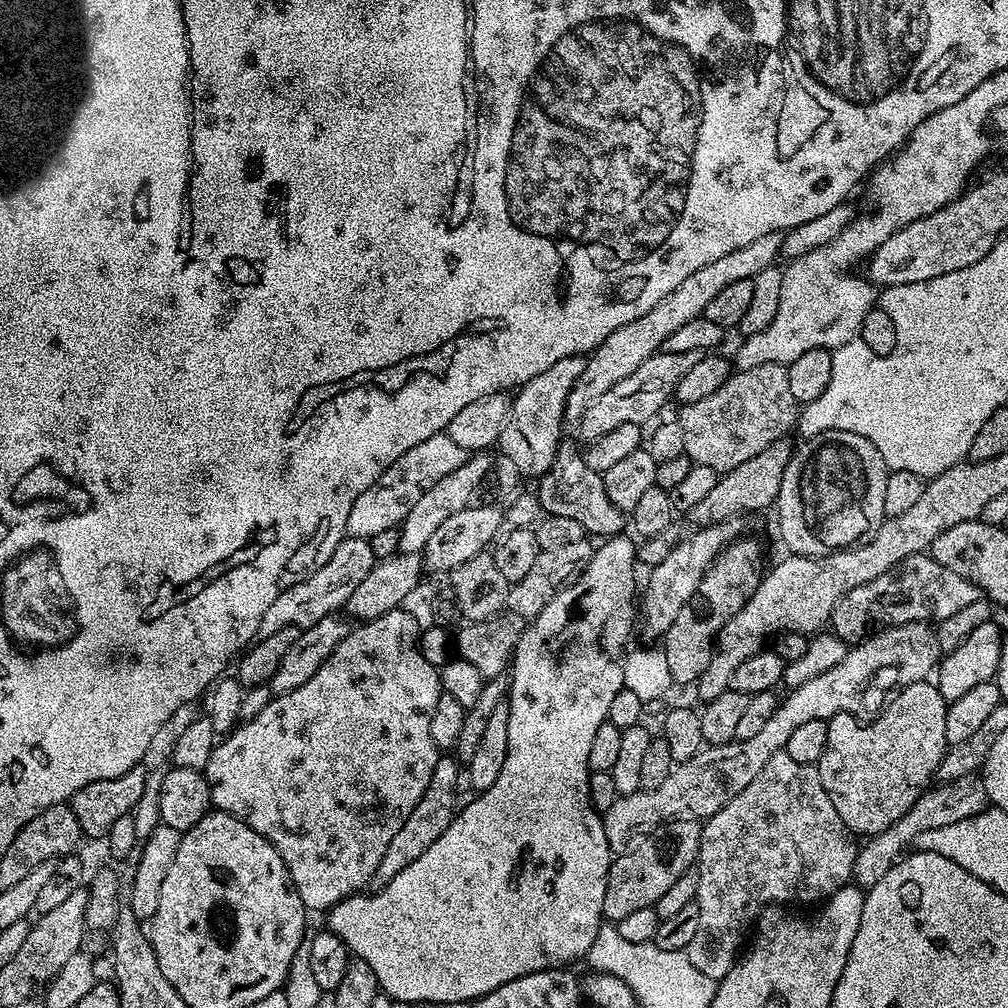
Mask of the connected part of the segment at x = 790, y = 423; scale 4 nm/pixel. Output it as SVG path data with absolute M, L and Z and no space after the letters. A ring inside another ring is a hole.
M763 364L750 370L733 371L724 384L718 386L714 394L701 398L693 404L685 404L679 409L678 419L682 426L684 439L684 455L689 456L693 464L710 466L718 474L734 470L734 466L742 466L742 462L750 462L754 454L762 454L766 446L776 440L785 439L788 431L798 424L798 405L794 393L790 391L788 369L783 364Z

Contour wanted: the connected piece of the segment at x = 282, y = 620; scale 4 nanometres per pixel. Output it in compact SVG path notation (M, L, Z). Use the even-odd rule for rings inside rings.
M348 536L330 554L330 562L322 566L322 570L314 570L310 578L282 590L278 598L270 605L270 610L262 614L262 622L256 631L257 637L278 634L278 630L283 628L305 629L314 626L314 622L322 622L322 618L339 613L345 607L354 594L354 589L358 587L358 582L370 574L370 570L378 563L378 558L372 549L371 539L362 536Z

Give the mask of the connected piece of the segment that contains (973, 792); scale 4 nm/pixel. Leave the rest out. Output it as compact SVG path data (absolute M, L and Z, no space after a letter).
M976 774L956 776L952 780L929 787L928 791L918 798L918 802L914 802L910 811L898 822L894 822L894 826L882 830L877 836L867 837L859 845L854 858L852 880L861 889L873 888L886 875L886 870L893 868L896 861L909 851L910 845L916 840L918 834L926 830L936 830L938 826L951 826L954 822L962 822L962 818L974 818L978 813L985 811L989 804L984 781Z

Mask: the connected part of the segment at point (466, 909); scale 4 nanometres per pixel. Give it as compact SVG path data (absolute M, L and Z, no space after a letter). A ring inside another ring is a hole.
M621 534L619 536L610 536L603 541L604 544L593 551L592 556L588 559L588 563L580 571L580 575L570 584L564 585L564 589L554 597L546 606L546 610L542 610L542 614L538 614L538 618L531 621L525 627L522 638L516 647L516 655L512 658L510 668L510 691L506 697L506 703L510 710L510 750L506 754L506 763L502 765L502 774L498 774L498 779L495 780L494 786L490 786L482 793L479 793L468 805L461 807L459 811L453 815L450 826L446 826L446 830L442 834L442 838L438 838L434 842L434 846L430 846L426 850L426 854L422 854L422 858L410 862L410 866L406 866L406 870L402 870L402 874L397 874L394 877L394 882L390 882L386 887L375 894L357 894L348 897L347 900L338 902L327 913L326 924L327 931L333 932L338 938L342 938L344 943L348 945L349 953L354 954L355 959L366 962L370 966L370 970L374 970L374 974L380 983L380 991L383 995L392 997L393 1001L404 1004L464 1004L480 999L481 996L490 994L498 986L502 986L506 982L514 982L518 978L522 978L526 974L534 974L535 972L546 972L549 970L560 970L568 964L571 960L583 961L587 957L590 946L594 946L594 938L598 934L598 930L602 926L604 920L604 911L602 910L602 898L606 898L606 878L608 877L608 868L613 862L614 853L608 848L606 842L606 830L604 829L604 822L601 813L597 811L592 802L592 797L589 795L589 775L590 769L588 763L590 762L590 746L594 743L594 734L598 734L598 726L602 726L608 719L608 711L610 710L610 702L614 702L614 694L618 694L618 690L622 690L624 686L624 665L619 659L615 660L612 657L612 652L608 647L611 646L612 640L624 640L632 632L632 615L635 617L638 612L638 584L636 588L636 568L638 569L637 561L637 545L632 544L633 537L628 534Z

